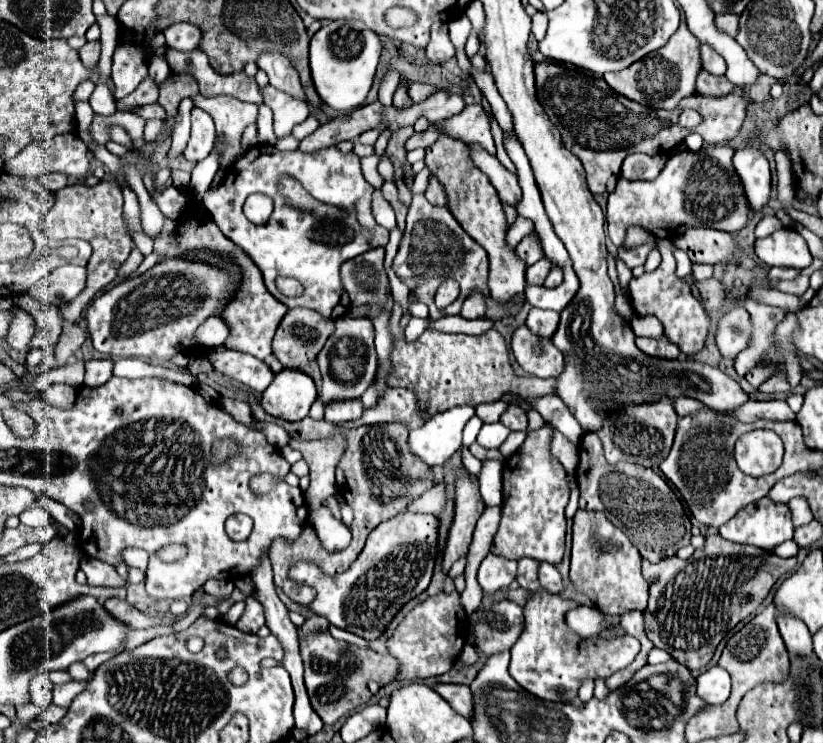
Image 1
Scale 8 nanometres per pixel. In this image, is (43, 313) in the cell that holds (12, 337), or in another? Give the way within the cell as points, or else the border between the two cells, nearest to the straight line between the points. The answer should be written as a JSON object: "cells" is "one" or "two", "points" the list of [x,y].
{"cells":"two","points":[[25,311],[36,322],[36,332],[28,343],[29,349]]}

